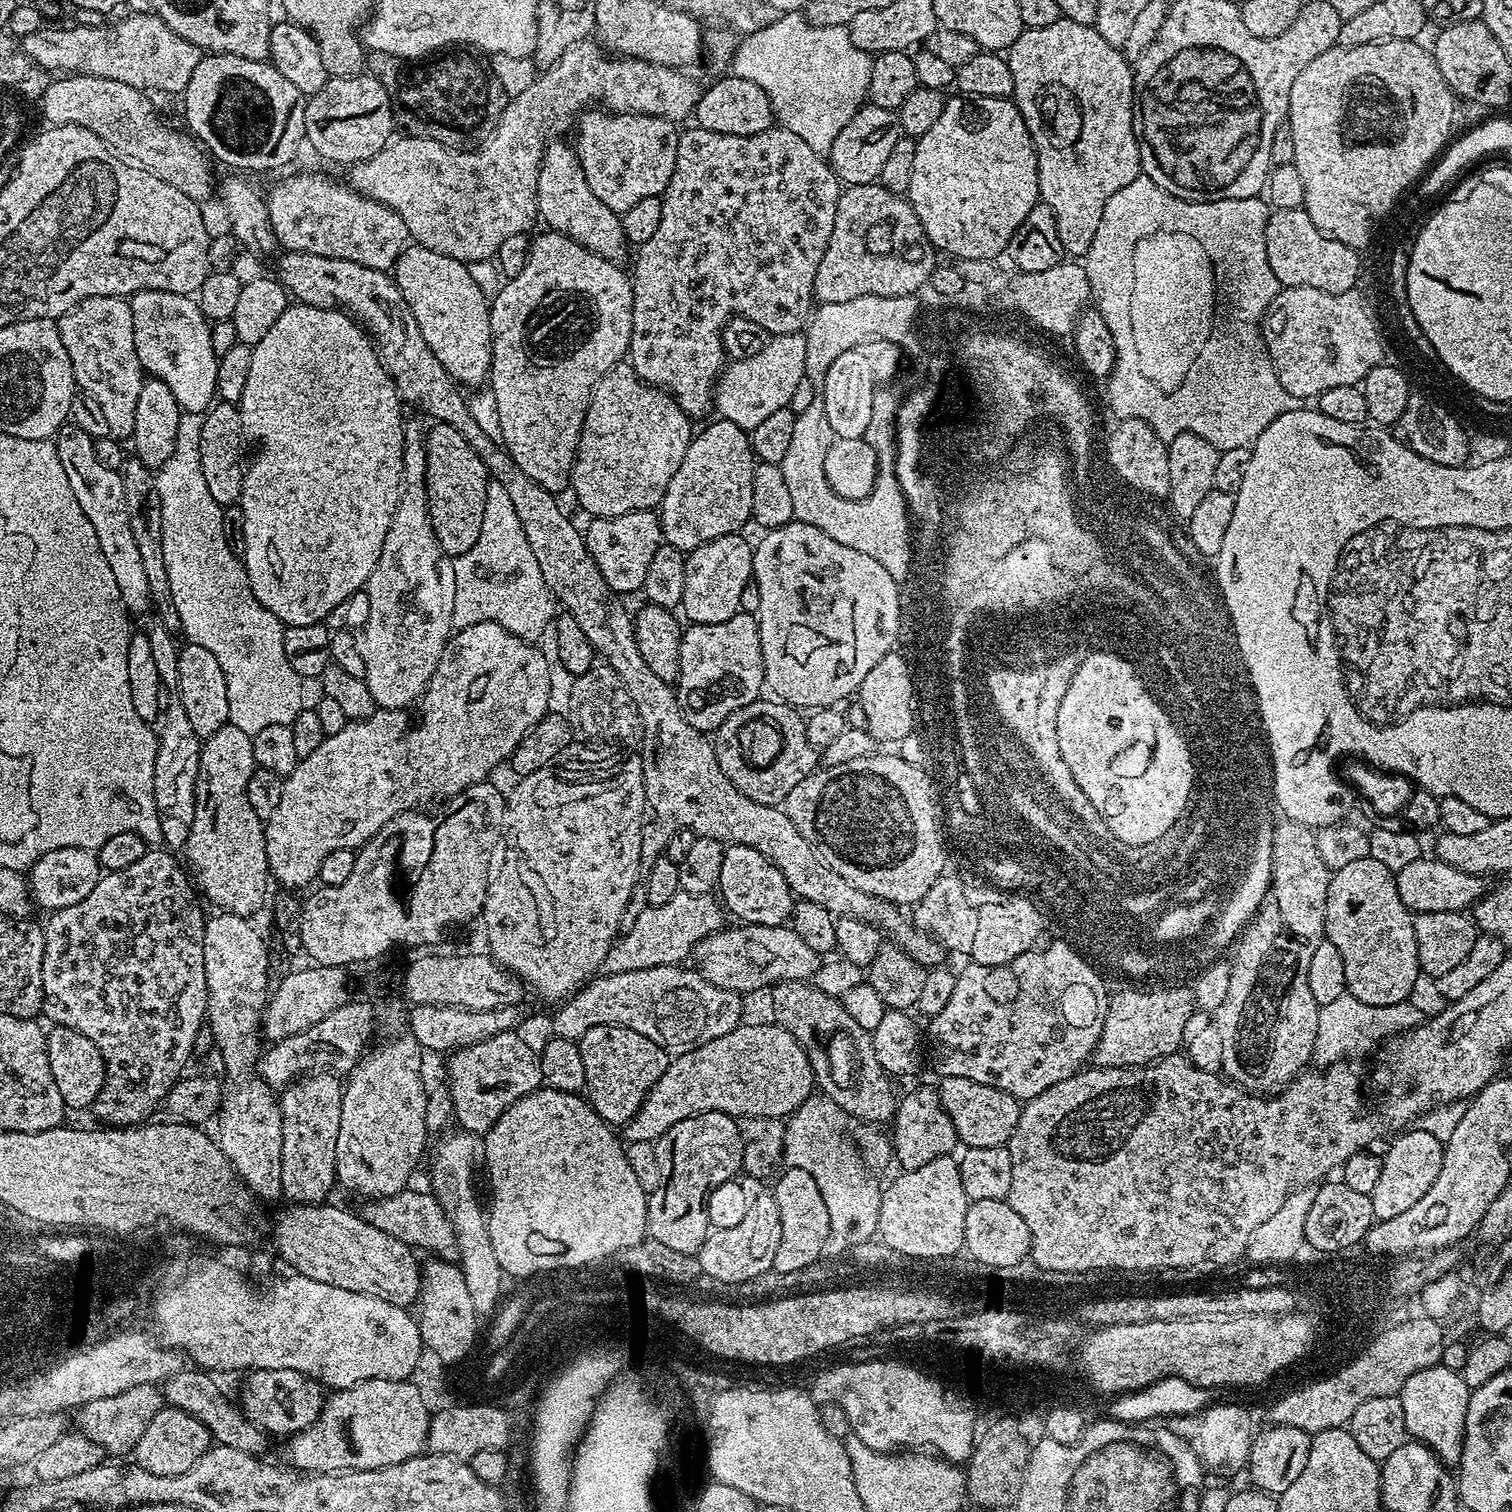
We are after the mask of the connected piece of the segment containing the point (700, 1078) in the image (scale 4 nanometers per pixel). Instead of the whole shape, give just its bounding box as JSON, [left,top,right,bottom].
[622,1022,814,1143]

